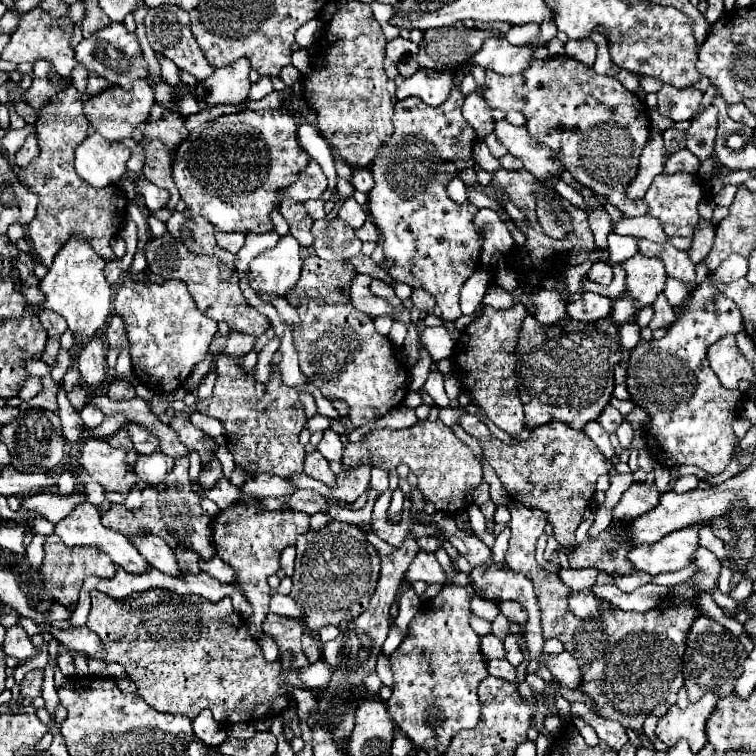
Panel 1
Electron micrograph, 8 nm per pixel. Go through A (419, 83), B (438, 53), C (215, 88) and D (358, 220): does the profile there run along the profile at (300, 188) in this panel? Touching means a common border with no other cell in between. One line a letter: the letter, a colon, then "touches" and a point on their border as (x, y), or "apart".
A: apart
B: apart
C: apart
D: apart

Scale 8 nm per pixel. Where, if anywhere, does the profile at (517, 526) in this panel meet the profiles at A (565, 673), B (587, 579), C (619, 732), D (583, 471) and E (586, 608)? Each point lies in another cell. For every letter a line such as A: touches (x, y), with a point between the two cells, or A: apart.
A: touches (578, 665)
B: touches (563, 581)
C: touches (611, 720)
D: touches (531, 508)
E: touches (574, 614)

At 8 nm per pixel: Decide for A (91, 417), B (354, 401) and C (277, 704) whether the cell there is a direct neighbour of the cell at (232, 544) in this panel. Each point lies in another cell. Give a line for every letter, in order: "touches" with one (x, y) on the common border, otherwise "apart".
A: apart
B: apart
C: touches (249, 632)

